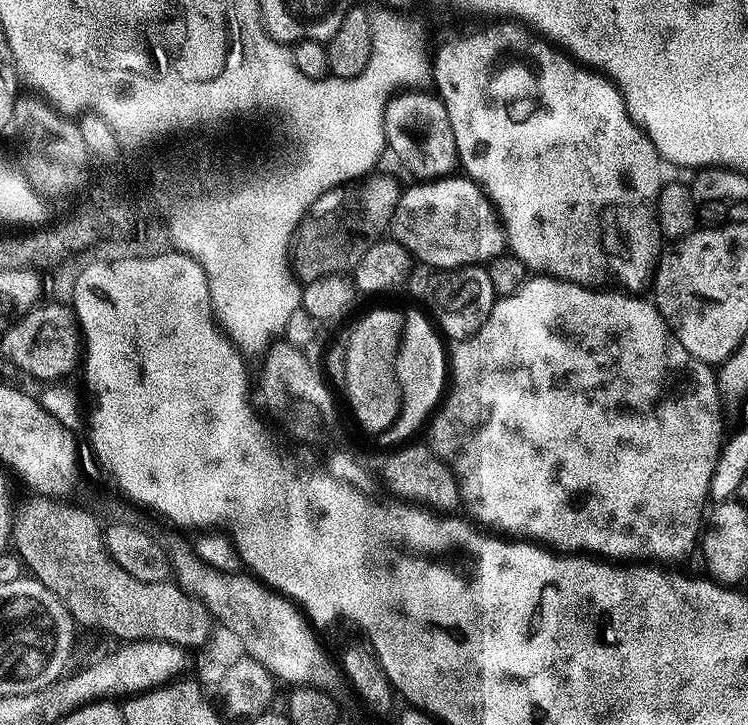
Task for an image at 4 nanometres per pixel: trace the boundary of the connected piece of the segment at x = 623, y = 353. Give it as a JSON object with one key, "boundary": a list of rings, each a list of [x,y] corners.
{"boundary":[[[536,274],[516,292],[499,297],[486,322],[482,322],[482,326],[468,339],[459,341],[453,347],[456,349],[451,349],[450,387],[438,411],[431,417],[427,439],[432,450],[455,474],[463,507],[468,507],[468,514],[473,521],[520,538],[535,538],[570,554],[599,554],[604,558],[653,558],[658,562],[674,560],[697,547],[702,532],[700,503],[709,499],[711,476],[726,440],[724,416],[720,413],[722,393],[718,376],[709,365],[694,358],[694,354],[690,354],[682,342],[678,342],[651,299],[643,300],[643,295],[627,290],[600,291],[604,290]]]}

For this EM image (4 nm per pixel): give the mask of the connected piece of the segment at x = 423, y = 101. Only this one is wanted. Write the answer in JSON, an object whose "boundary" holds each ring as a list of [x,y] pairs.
{"boundary":[[[420,90],[397,91],[388,101],[384,111],[384,138],[390,152],[404,163],[406,171],[416,175],[417,181],[437,180],[448,176],[458,164],[454,126],[450,126],[450,114],[439,95],[416,91]]]}

